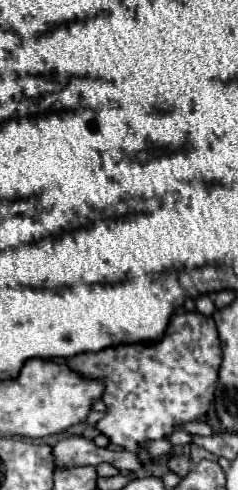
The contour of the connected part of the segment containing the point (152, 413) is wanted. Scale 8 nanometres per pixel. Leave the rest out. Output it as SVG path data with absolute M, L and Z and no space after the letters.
M185 312L171 318L161 342L153 346L123 344L103 352L89 352L67 358L69 370L87 380L103 380L105 392L101 400L107 410L95 428L109 438L111 444L137 454L145 466L151 454L145 450L147 440L165 440L181 424L207 418L215 402L215 388L221 366L221 340L211 316Z

